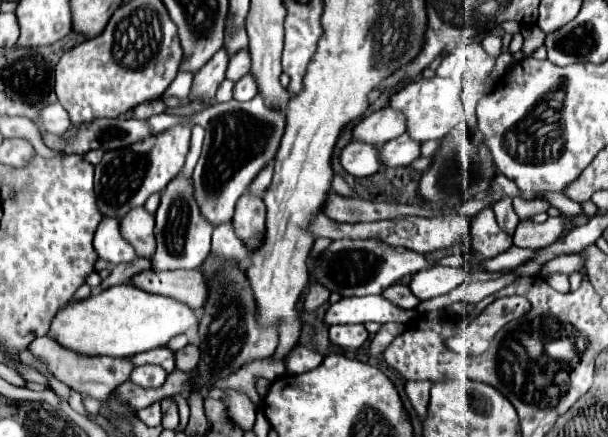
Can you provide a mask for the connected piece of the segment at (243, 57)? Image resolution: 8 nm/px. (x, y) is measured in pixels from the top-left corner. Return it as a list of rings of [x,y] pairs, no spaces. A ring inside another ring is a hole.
[[[247,49],[237,51],[231,61],[229,61],[229,69],[227,69],[227,77],[231,81],[239,81],[245,73],[249,73],[251,67],[251,55],[247,55]]]

